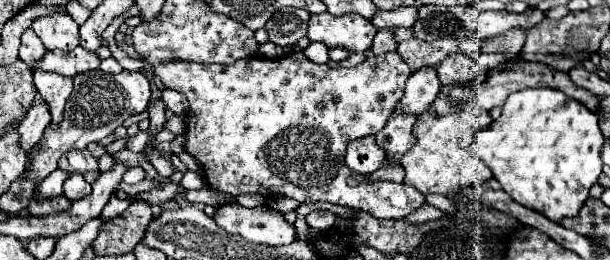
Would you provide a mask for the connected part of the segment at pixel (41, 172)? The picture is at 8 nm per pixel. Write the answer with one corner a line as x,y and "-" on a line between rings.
102,70
84,72
74,76
74,90
66,100
64,120
54,126
48,124
44,136
38,142
38,152
28,162
28,170
22,172
20,178
40,184
52,170
56,170
58,158
68,150
84,150
90,142
100,142
108,134
118,128
118,120
128,120
134,114
140,114
148,108
152,90
150,80
142,72
120,72
120,74
106,74

